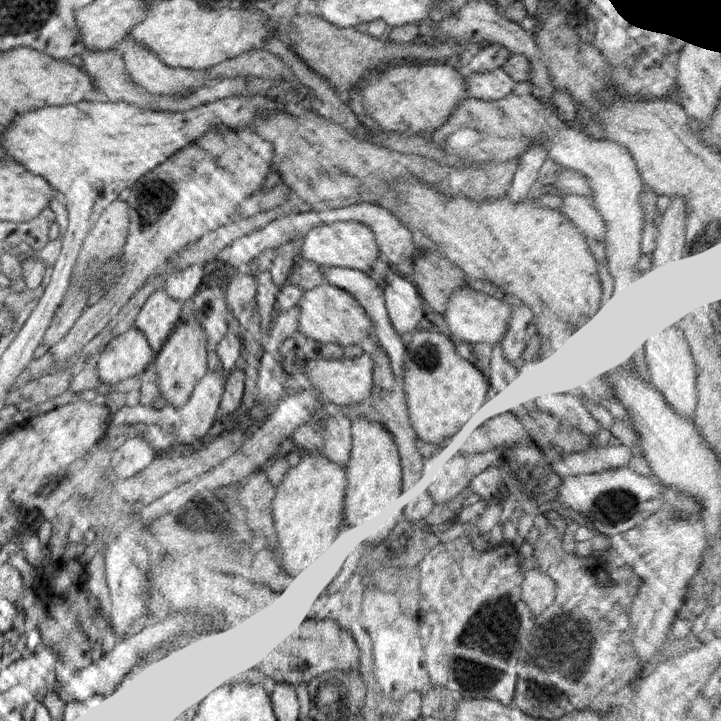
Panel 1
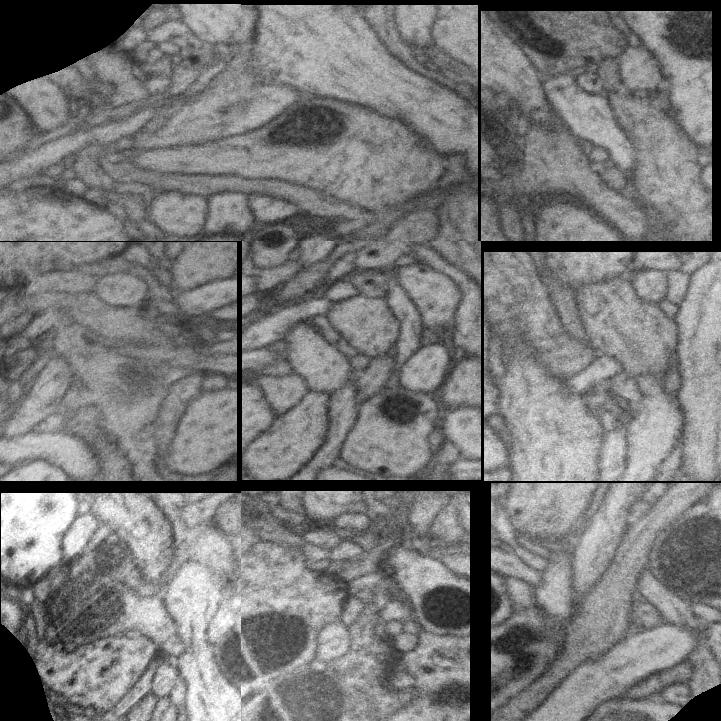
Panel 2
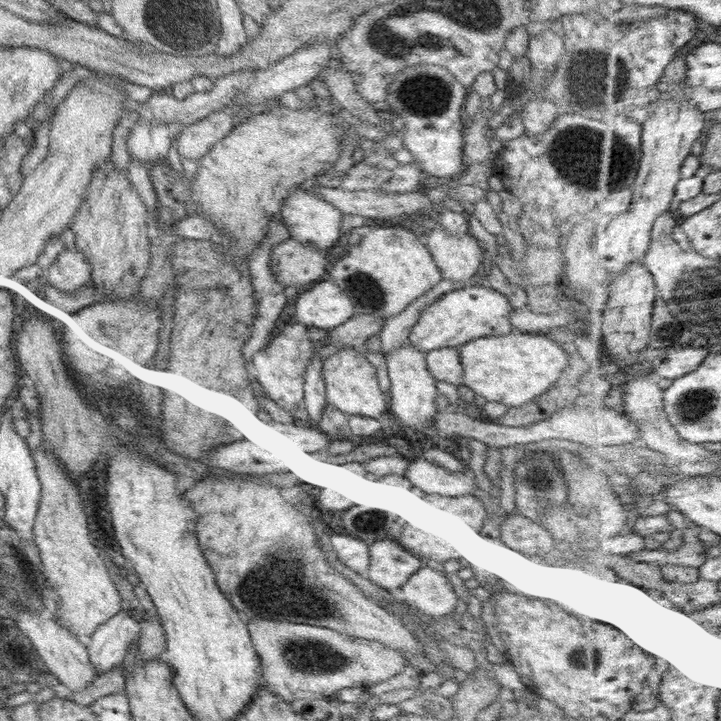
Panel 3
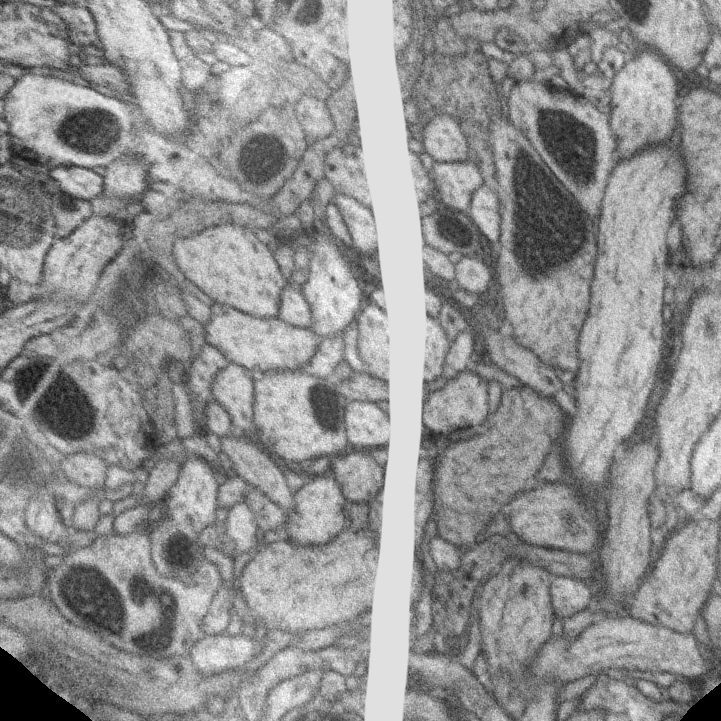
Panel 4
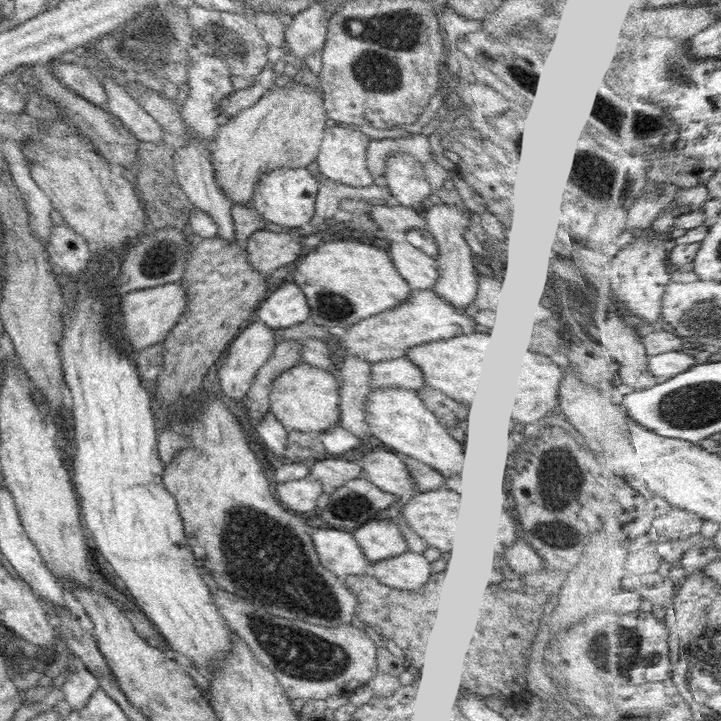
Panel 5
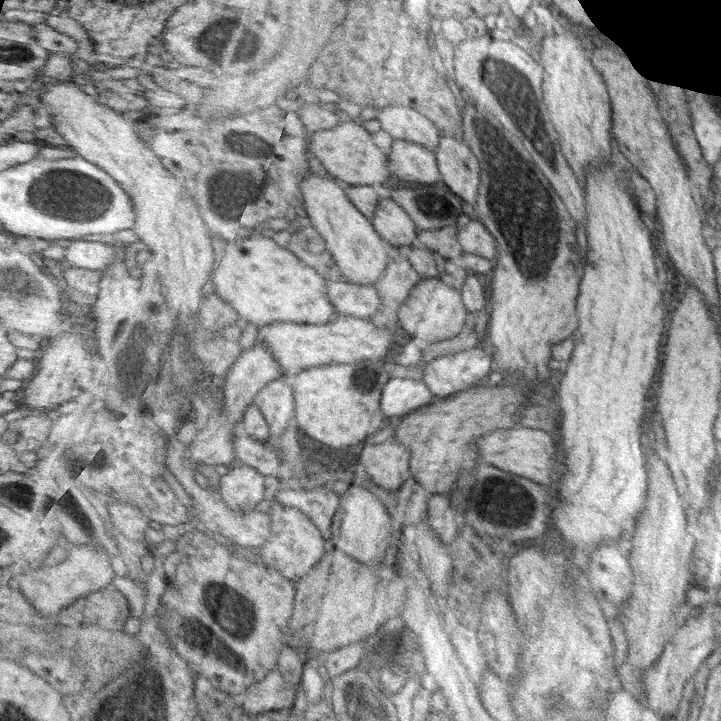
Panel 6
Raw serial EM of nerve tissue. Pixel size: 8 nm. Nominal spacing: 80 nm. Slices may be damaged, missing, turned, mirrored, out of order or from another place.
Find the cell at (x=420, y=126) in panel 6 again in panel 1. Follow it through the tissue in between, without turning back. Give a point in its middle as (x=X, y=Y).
(x=130, y=353)

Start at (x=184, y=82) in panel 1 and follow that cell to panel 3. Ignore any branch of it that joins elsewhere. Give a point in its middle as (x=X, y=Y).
(x=108, y=647)

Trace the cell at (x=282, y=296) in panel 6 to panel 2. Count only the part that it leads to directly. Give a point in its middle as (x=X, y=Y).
(x=218, y=423)

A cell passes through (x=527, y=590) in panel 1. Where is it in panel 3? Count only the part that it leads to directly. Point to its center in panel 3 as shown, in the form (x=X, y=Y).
(x=535, y=117)

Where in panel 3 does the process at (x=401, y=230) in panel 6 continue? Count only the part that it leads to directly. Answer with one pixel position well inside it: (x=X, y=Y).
(x=435, y=480)

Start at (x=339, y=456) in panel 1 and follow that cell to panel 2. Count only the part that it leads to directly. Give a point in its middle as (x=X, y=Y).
(x=282, y=393)

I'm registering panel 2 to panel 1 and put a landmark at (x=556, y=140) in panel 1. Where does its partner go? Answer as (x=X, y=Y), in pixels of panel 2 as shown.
(x=646, y=362)

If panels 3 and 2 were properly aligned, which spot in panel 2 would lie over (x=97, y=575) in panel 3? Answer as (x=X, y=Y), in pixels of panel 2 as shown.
(x=470, y=53)

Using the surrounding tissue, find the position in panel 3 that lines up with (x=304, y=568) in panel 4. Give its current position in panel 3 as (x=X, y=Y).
(x=286, y=161)

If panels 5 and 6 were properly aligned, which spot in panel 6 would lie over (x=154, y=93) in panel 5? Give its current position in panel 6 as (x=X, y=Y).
(x=443, y=678)

